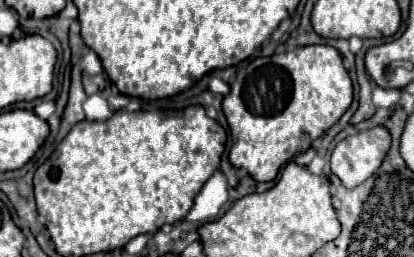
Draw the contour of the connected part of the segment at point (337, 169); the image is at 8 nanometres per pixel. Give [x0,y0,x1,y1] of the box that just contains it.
[330,128,390,188]

